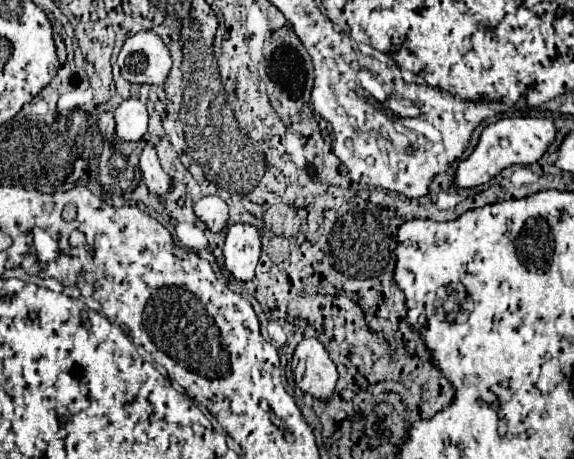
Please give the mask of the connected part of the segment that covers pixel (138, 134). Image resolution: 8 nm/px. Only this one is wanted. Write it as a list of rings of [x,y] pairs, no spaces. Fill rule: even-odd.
[[[138,98],[124,100],[116,108],[114,118],[116,118],[116,134],[122,140],[138,142],[146,134],[146,128],[148,128],[148,110],[146,110],[146,104],[140,102]]]

